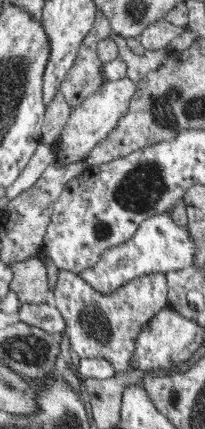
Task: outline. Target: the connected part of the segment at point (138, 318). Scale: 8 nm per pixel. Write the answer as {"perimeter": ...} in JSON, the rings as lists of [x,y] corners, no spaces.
{"perimeter":[[[59,270],[56,289],[54,289],[52,296],[53,304],[62,316],[70,348],[76,351],[82,359],[105,357],[112,364],[115,375],[126,375],[126,373],[134,371],[132,359],[136,353],[136,337],[138,337],[140,329],[144,325],[148,325],[160,309],[166,309],[168,306],[168,282],[162,272],[146,273],[142,277],[128,281],[127,285],[117,293],[102,295],[86,283],[81,275],[68,270]]]}

